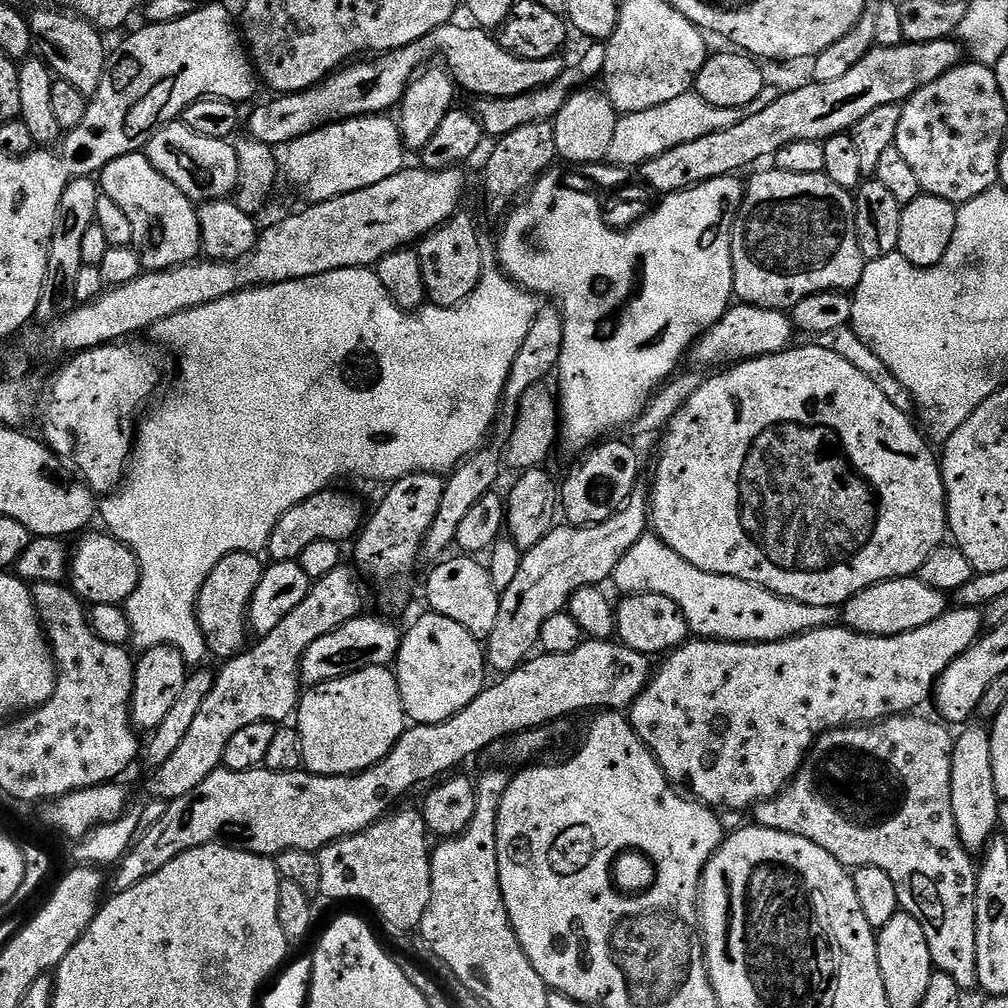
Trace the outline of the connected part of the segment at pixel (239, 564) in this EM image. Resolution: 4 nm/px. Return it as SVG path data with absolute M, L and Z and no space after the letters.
M254 552L226 554L226 558L222 558L222 562L218 562L218 566L214 566L214 570L208 575L196 599L196 621L202 630L205 643L208 644L209 653L213 657L217 656L220 662L239 656L249 643L248 607L265 570L260 559Z

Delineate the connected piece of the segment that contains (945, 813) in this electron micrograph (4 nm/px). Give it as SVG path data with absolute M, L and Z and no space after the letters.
M920 714L889 716L875 724L836 728L822 734L788 787L772 800L761 800L755 805L755 823L762 828L810 838L814 846L822 846L826 854L838 858L838 862L849 870L866 866L886 870L890 882L894 882L894 890L898 890L901 909L912 915L926 934L933 969L949 976L961 990L975 989L978 985L978 938L974 914L977 865L962 846L954 822L950 798L954 736L947 732L949 729L943 723L933 720L923 720Z

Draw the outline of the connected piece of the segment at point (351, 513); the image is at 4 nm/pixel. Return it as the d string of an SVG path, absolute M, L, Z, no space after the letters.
M325 490L314 494L310 498L306 498L302 502L298 502L298 506L294 506L294 510L286 510L286 514L282 514L282 518L278 518L278 526L274 526L274 530L270 534L270 542L266 549L267 555L272 555L273 561L277 560L294 560L299 561L302 550L306 550L306 546L311 546L314 542L322 542L323 540L334 540L337 542L351 541L353 537L359 533L362 527L362 516L360 520L360 504L352 496L343 496L337 490Z

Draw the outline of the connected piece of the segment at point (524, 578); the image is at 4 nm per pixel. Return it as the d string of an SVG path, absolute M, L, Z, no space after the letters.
M641 482L626 502L606 522L584 528L554 526L529 552L520 557L514 582L500 593L498 619L486 641L486 664L496 674L507 674L519 668L537 651L546 618L565 611L568 599L578 590L594 588L611 581L614 566L630 551L650 528L650 488Z

